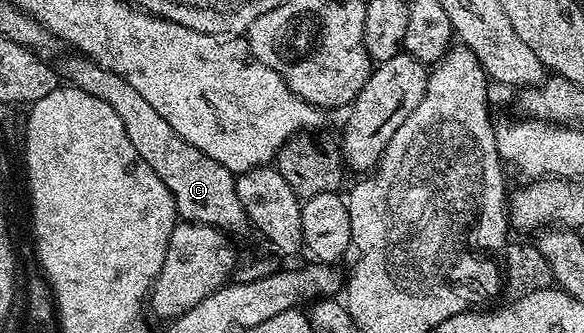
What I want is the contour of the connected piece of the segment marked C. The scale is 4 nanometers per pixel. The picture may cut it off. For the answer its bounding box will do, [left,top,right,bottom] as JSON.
[56,53,247,233]

